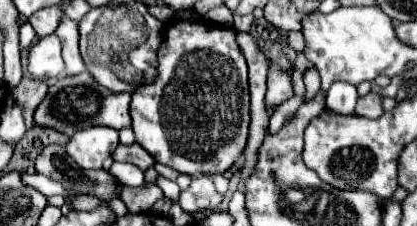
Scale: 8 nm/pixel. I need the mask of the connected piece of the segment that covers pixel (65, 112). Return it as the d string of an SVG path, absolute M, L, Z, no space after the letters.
M75 74L75 76L61 76L49 86L47 96L41 100L41 104L35 108L33 120L35 126L41 128L53 128L67 138L71 138L75 132L85 130L87 126L107 126L107 128L131 128L131 116L129 116L129 92L111 92L97 84L97 80L89 74Z

